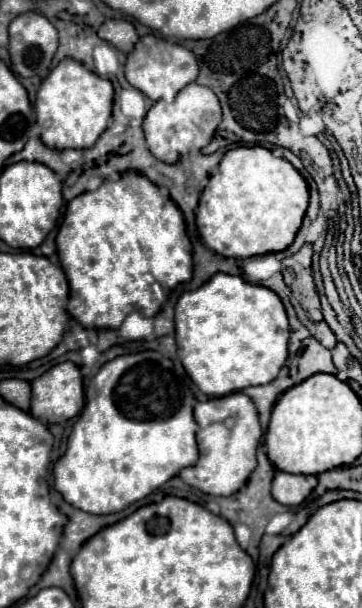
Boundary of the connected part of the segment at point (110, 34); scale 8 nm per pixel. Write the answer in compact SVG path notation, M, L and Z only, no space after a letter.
M105 20L105 24L99 28L99 38L113 44L117 50L129 54L139 40L133 24L129 20Z

